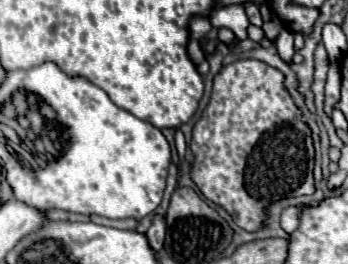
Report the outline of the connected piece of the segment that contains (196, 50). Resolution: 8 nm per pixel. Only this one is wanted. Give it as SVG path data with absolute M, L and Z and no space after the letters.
M190 39L187 45L187 52L195 65L200 64L205 60L205 54L202 47L199 44L199 41L196 39Z

